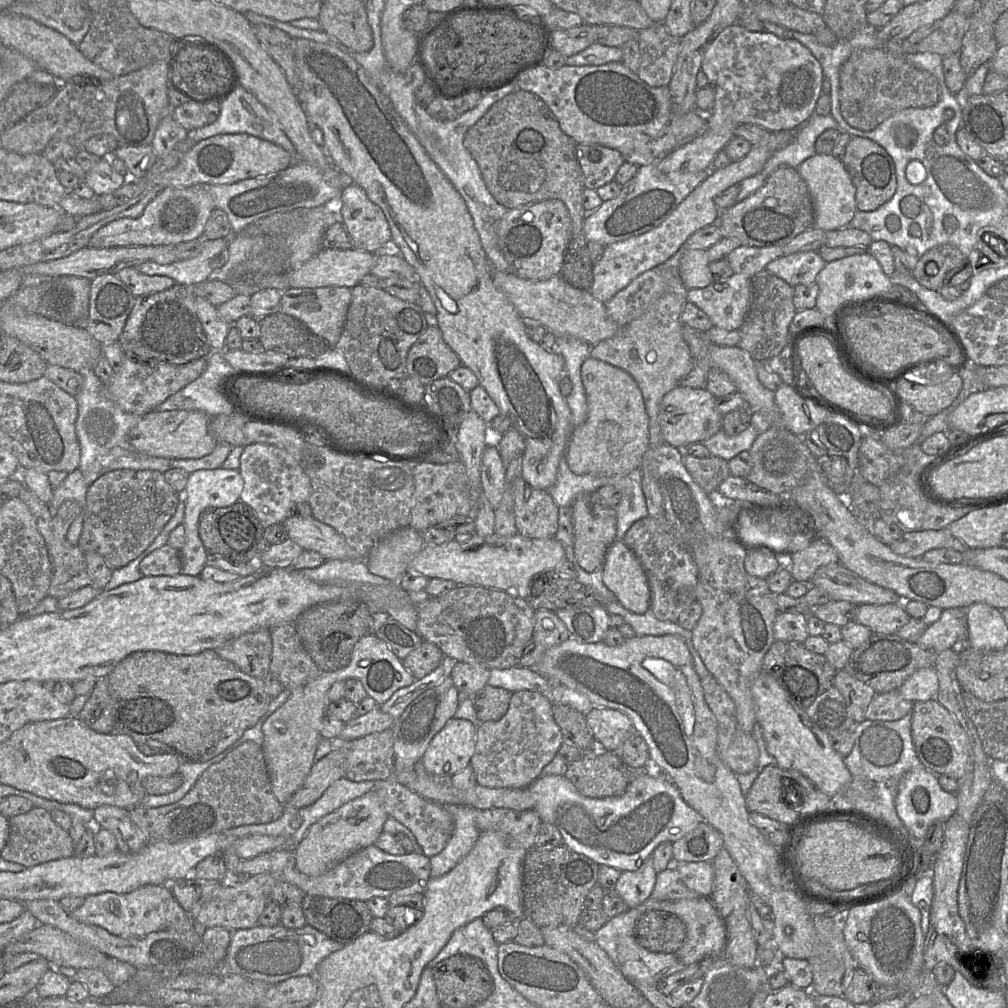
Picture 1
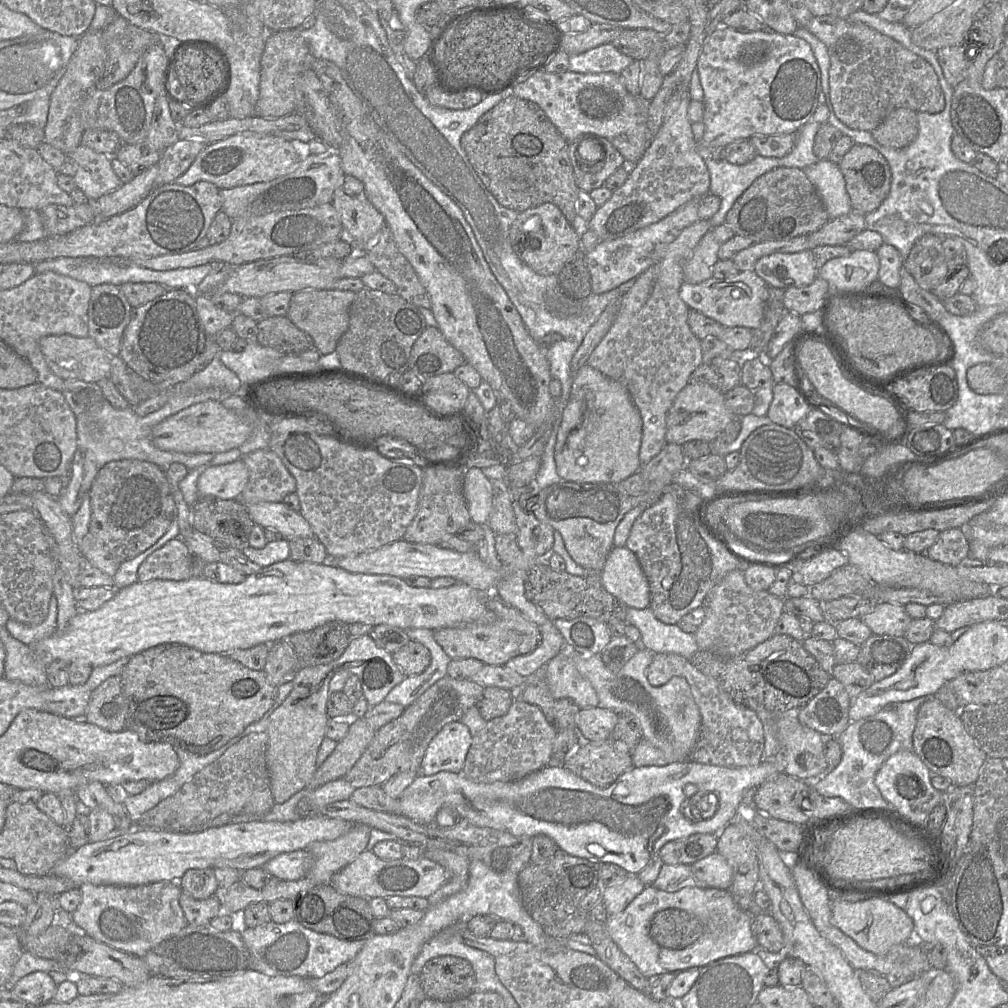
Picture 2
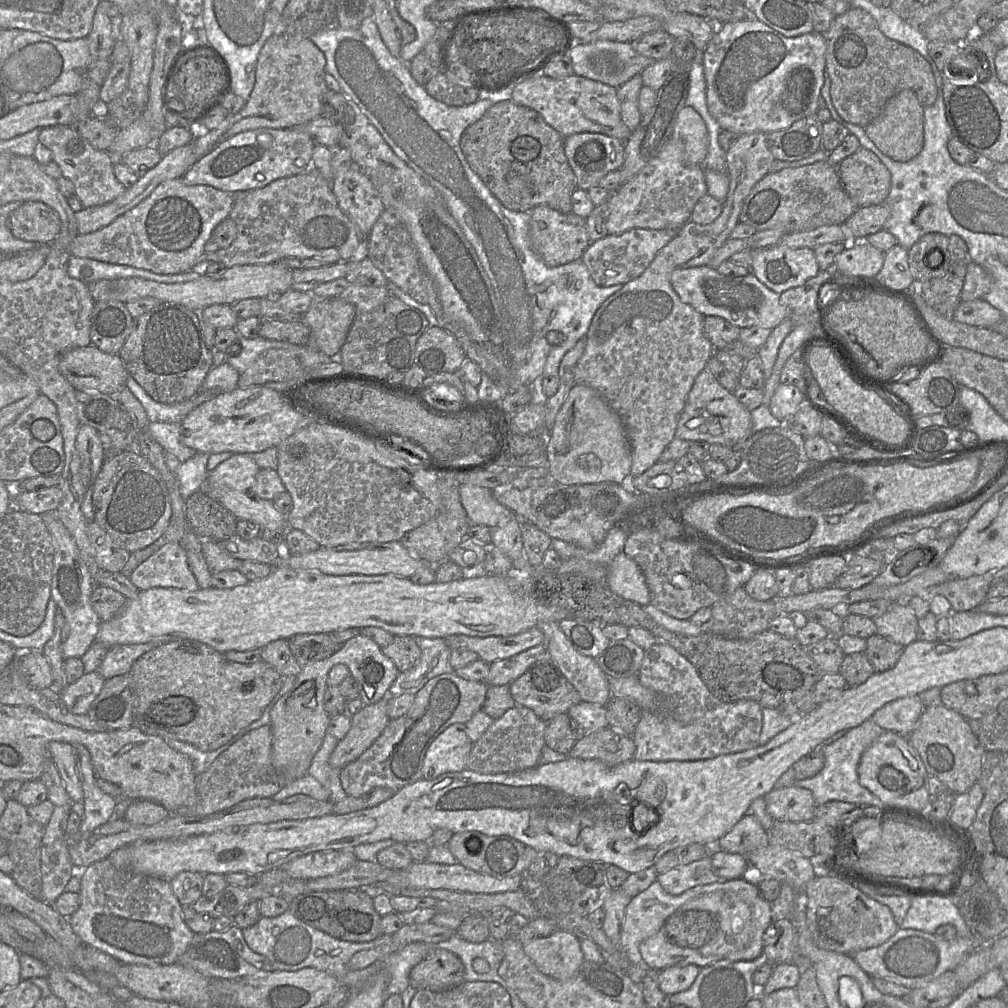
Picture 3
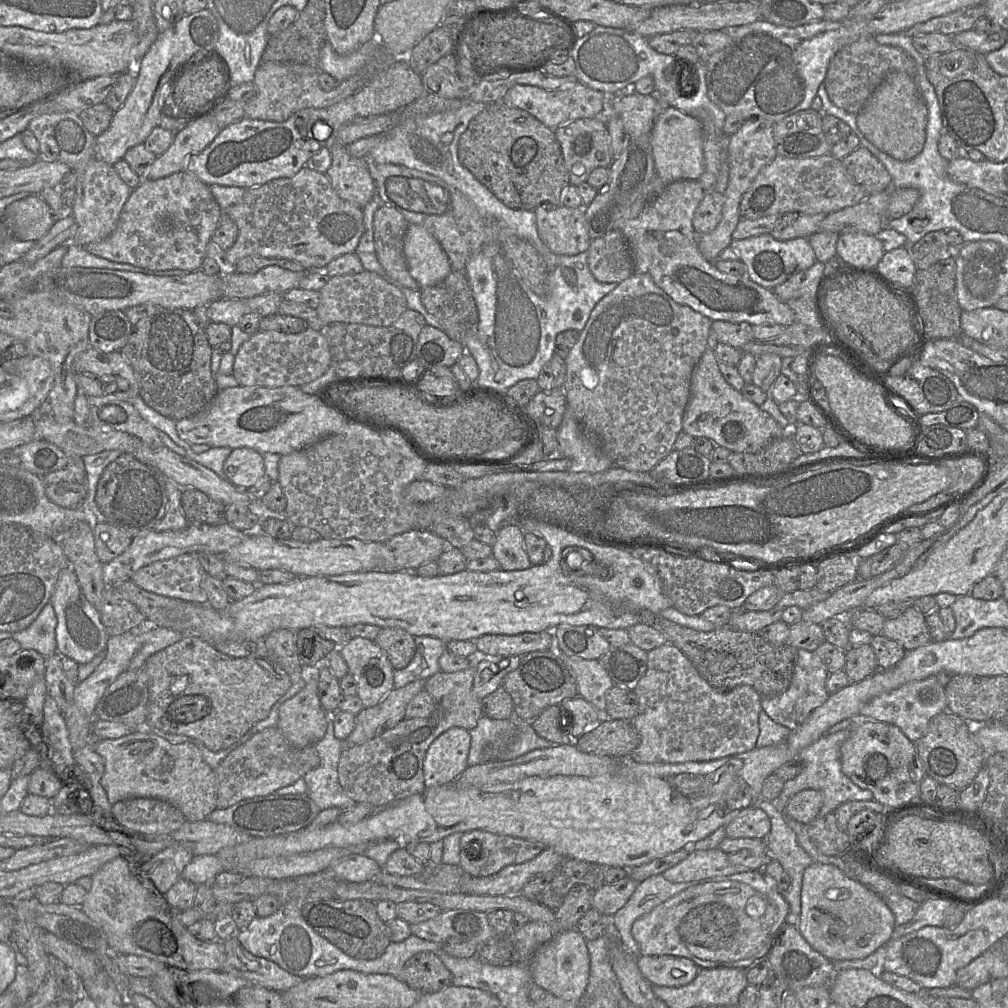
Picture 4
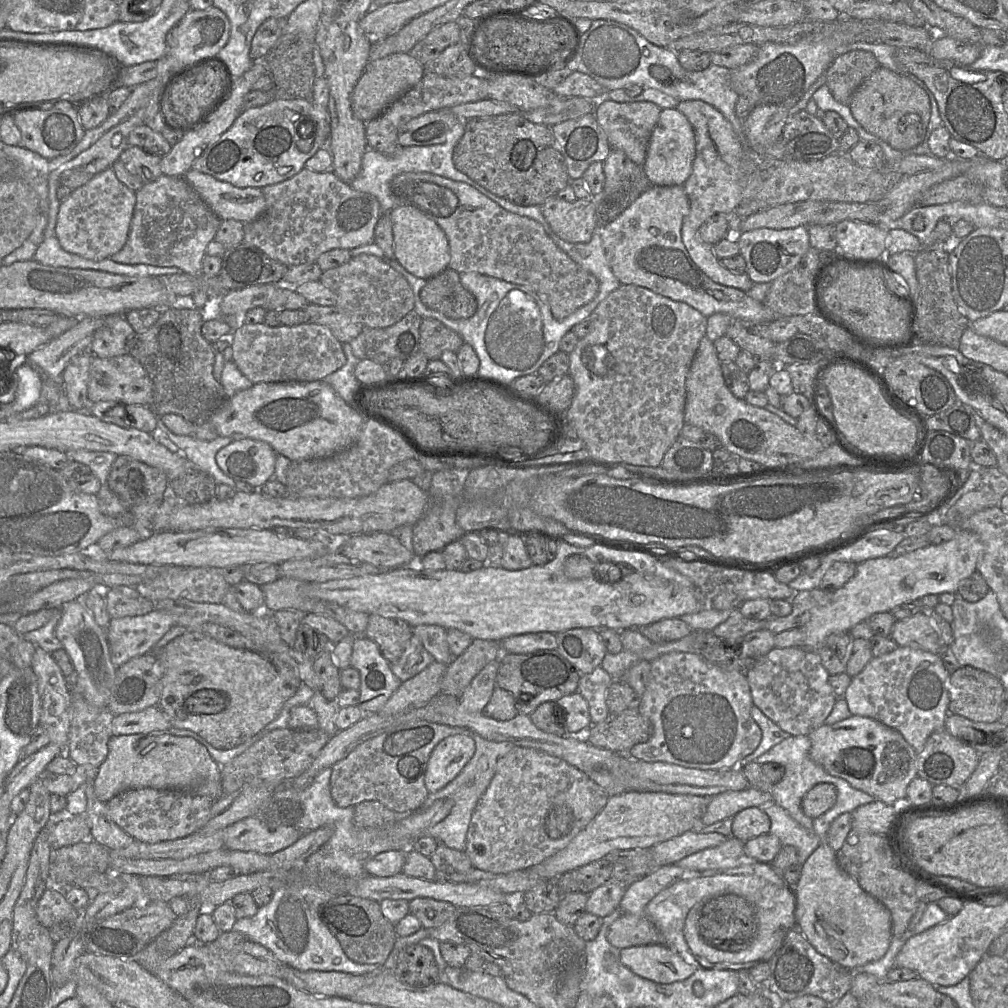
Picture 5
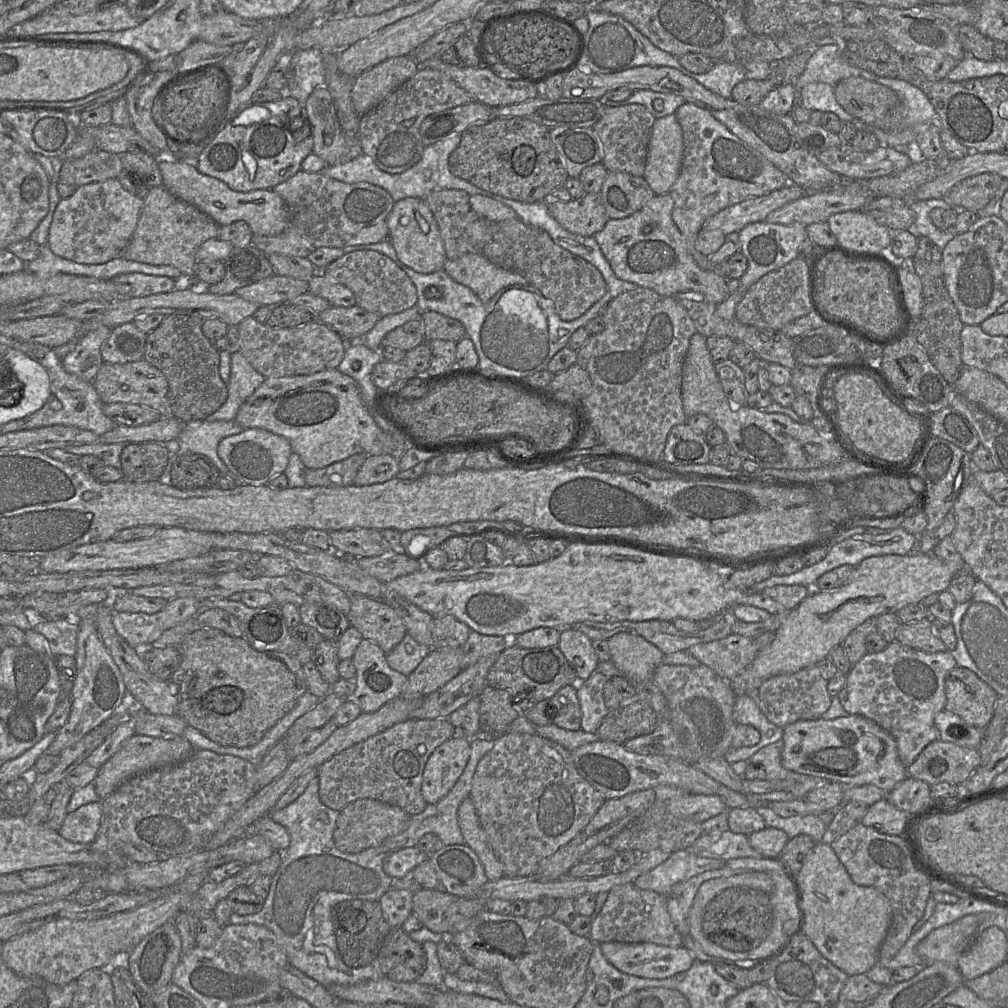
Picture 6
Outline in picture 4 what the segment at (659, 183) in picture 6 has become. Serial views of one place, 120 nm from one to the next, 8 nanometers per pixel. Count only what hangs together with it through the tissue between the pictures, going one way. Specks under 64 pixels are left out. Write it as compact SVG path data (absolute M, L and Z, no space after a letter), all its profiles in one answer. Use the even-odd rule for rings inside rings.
M669 106L653 124L650 142L656 174L666 183L698 180L704 171L703 130L694 116Z

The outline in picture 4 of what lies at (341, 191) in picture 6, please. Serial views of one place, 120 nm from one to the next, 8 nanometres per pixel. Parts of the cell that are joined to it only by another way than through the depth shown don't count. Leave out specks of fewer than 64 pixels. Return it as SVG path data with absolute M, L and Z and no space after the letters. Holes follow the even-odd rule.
M303 166L291 177L273 179L246 189L242 201L226 209L224 213L238 226L238 238L224 255L226 267L233 267L243 257L257 255L294 260L306 270L323 270L336 257L356 251L363 233L363 208L341 199L332 188L326 173L307 166Z

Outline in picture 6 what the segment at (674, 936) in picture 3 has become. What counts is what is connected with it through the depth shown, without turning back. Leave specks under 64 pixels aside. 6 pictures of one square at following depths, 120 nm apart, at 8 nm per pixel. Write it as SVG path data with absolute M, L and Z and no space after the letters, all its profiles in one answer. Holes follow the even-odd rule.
M723 868L673 885L667 898L682 946L702 961L724 962L745 970L769 961L797 934L800 914L787 870L770 873Z

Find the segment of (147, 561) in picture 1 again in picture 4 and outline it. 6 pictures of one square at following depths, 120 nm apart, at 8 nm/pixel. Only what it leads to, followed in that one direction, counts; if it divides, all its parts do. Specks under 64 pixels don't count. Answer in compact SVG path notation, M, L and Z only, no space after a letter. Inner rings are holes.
M194 553L159 560L138 569L131 580L155 594L195 603L207 603L201 586L205 570Z

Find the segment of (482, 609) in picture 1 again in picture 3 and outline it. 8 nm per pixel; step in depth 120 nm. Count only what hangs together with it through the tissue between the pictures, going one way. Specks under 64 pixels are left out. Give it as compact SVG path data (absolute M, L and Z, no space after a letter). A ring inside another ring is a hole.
M536 627L512 636L481 638L466 635L452 635L442 639L445 640L451 650L462 649L475 652L480 660L488 664L513 657L545 643L545 635Z

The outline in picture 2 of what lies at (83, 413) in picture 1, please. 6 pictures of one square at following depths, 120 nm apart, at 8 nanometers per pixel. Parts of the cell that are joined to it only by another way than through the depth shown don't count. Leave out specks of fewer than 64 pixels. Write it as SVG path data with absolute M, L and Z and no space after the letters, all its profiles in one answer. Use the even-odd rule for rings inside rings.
M209 388L190 395L176 394L172 396L162 408L146 416L137 415L131 406L122 410L116 409L106 400L104 401L104 404L95 411L89 411L76 417L78 448L82 451L89 451L93 454L98 469L102 468L108 462L124 459L150 462L157 465L165 472L172 463L181 463L188 470L199 467L207 468L205 465L212 460L215 454L186 454L160 450L152 443L152 429L169 416L172 416L194 404L210 399L222 402L230 396L232 396L230 393L217 388Z

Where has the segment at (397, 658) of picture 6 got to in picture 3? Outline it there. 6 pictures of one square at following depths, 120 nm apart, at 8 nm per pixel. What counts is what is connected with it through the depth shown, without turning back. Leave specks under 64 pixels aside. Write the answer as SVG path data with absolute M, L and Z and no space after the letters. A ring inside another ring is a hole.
M412 636L421 649L421 657L416 665L400 672L389 688L389 697L416 694L432 678L451 672L451 649L442 638Z

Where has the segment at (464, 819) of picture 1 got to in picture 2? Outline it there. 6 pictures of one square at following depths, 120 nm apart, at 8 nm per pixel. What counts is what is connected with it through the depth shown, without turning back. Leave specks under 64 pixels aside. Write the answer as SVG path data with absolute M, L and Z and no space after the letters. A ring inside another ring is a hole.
M430 850L430 860L443 866L449 874L448 881L428 897L429 906L438 904L463 889L469 876L469 859L452 851Z

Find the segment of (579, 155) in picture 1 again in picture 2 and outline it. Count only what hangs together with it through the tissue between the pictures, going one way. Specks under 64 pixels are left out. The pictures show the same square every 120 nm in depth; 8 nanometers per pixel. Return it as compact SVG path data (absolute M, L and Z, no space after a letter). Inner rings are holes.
M583 135L569 142L569 158L573 168L576 184L579 190L590 193L596 188L604 186L606 180L620 167L628 166L619 151L605 138L593 135ZM590 138L597 138L604 150L604 158L589 167L577 160L579 145Z

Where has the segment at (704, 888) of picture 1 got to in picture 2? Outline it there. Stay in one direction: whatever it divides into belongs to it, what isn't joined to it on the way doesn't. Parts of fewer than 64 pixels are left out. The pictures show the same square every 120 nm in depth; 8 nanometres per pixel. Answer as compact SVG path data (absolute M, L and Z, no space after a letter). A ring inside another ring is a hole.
M717 851L691 865L696 887L729 890L733 872L727 860Z

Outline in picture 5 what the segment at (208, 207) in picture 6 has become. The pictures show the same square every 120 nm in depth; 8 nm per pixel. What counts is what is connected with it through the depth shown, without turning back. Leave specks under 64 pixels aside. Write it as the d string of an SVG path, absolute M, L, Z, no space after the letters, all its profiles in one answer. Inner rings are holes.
M194 169L187 171L183 178L220 220L232 219L245 224L256 220L266 209L259 188L238 188Z

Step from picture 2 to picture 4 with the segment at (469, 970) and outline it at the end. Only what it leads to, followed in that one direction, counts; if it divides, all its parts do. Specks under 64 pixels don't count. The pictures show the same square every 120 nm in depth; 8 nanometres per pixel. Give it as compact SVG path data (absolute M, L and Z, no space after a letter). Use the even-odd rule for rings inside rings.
M422 951L409 958L400 980L420 993L434 993L451 986L452 973L432 951Z

